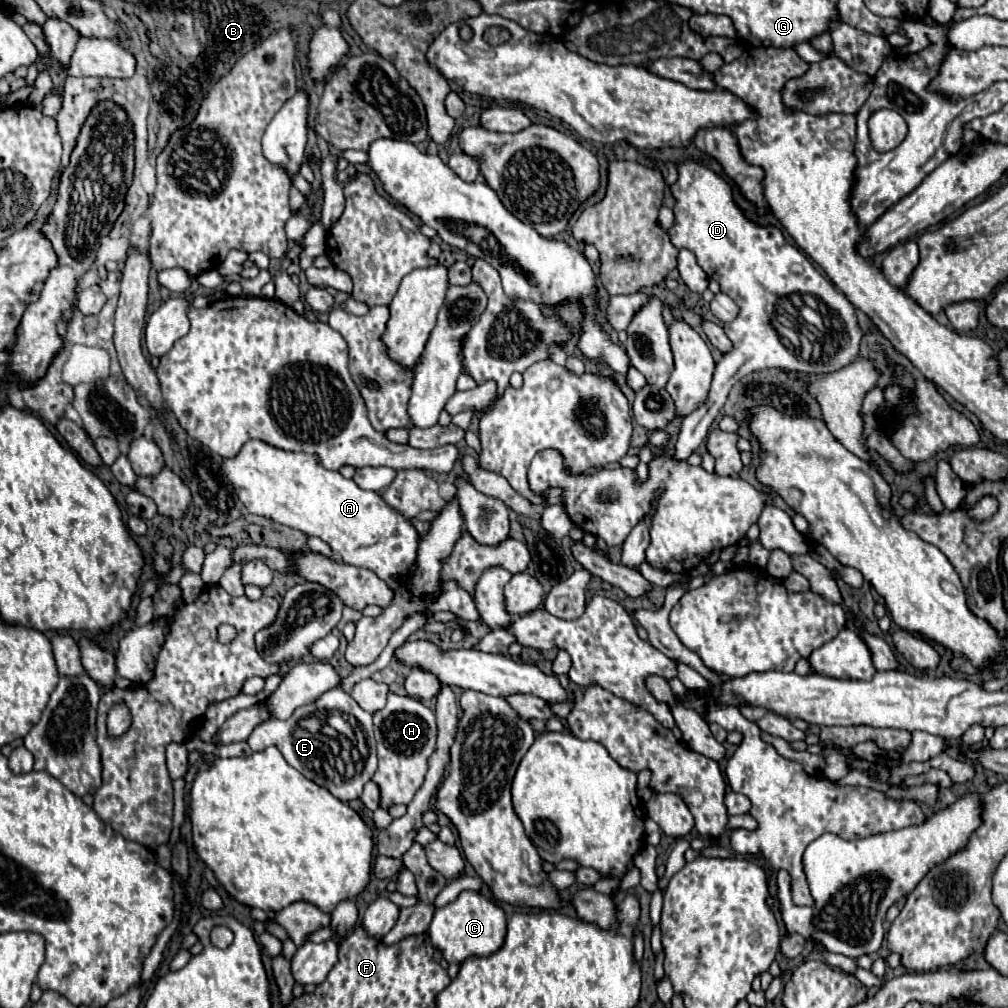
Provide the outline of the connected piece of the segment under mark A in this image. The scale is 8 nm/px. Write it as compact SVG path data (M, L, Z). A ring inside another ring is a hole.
M248 441L234 459L224 459L224 473L250 513L268 517L306 535L320 537L330 545L334 553L340 553L340 559L344 563L374 571L390 589L404 587L408 569L416 561L420 535L412 521L390 507L376 491L364 491L352 479L344 479L338 471L324 469L316 461L316 457L308 457L306 453L282 451L262 441Z

